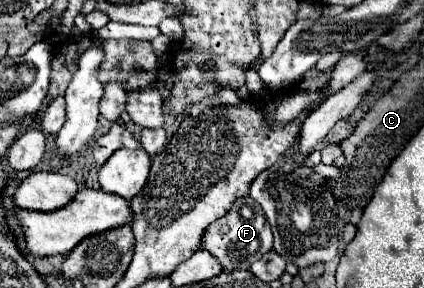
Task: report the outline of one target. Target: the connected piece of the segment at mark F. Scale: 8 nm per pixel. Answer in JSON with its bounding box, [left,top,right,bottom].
[202,196,272,270]

